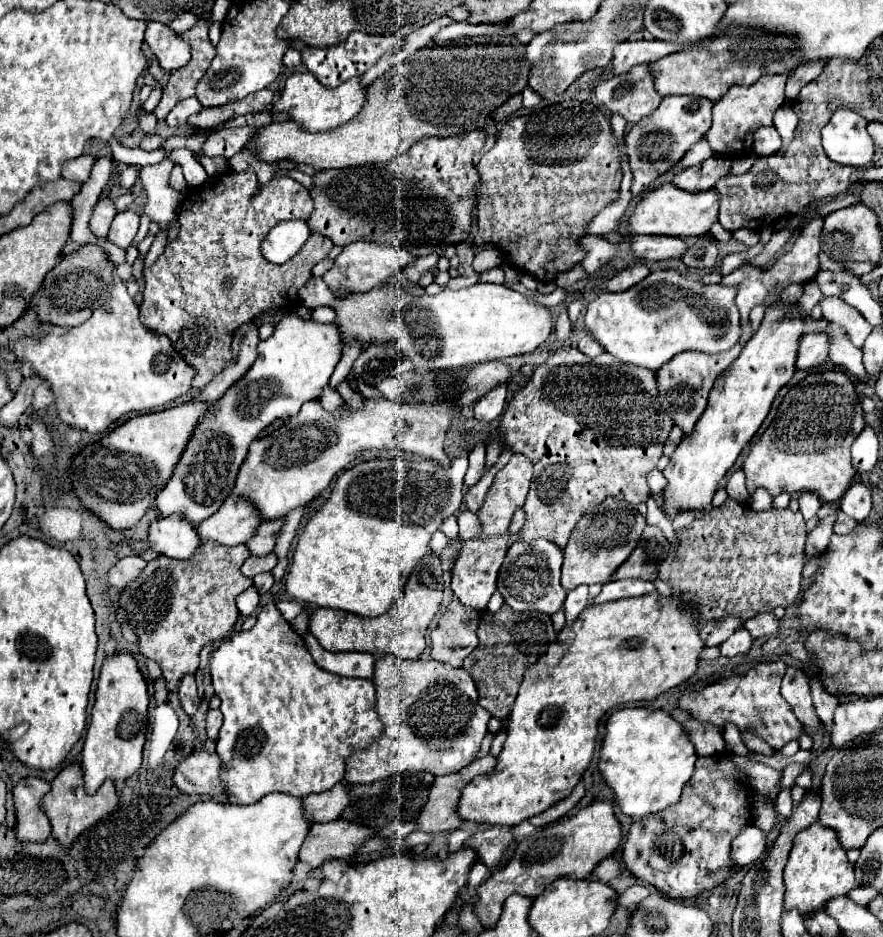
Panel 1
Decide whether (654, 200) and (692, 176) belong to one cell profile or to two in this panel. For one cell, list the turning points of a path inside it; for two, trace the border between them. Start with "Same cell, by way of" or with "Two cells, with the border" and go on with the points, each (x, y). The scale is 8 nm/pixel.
Two cells, with the border (673, 184), (679, 187), (679, 189), (683, 189), (683, 191), (690, 192), (708, 191), (715, 188)

